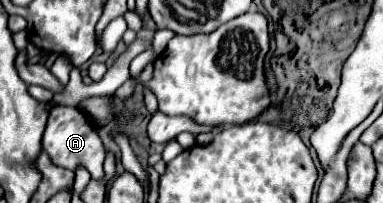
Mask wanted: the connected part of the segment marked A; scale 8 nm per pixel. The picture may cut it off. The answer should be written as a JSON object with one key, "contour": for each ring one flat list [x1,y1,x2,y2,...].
{"contour":[[54,106,50,110,48,124,44,130,44,148,56,166,74,170,78,164,84,164,88,168,88,172,92,174,92,178,96,178,96,180,104,178,102,164,104,164,106,152,104,152,102,140,98,138,96,126,90,122,90,118,86,114,82,114,82,110,72,108,72,106]]}

